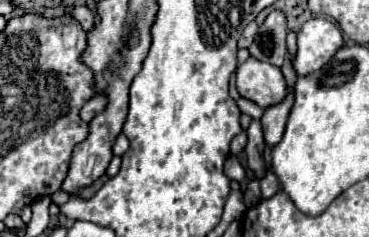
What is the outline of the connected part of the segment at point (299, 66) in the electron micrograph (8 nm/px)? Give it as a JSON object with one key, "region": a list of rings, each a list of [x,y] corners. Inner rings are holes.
{"region":[[[325,17],[309,19],[297,33],[297,53],[293,57],[293,69],[299,77],[313,75],[331,61],[341,45],[343,37],[335,21]]]}

